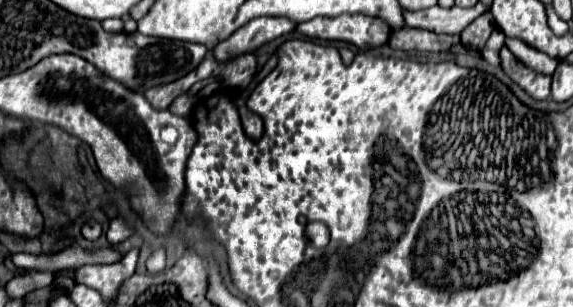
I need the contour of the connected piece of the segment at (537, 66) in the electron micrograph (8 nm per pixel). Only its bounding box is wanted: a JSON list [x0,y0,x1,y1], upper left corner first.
[505,40,557,76]

